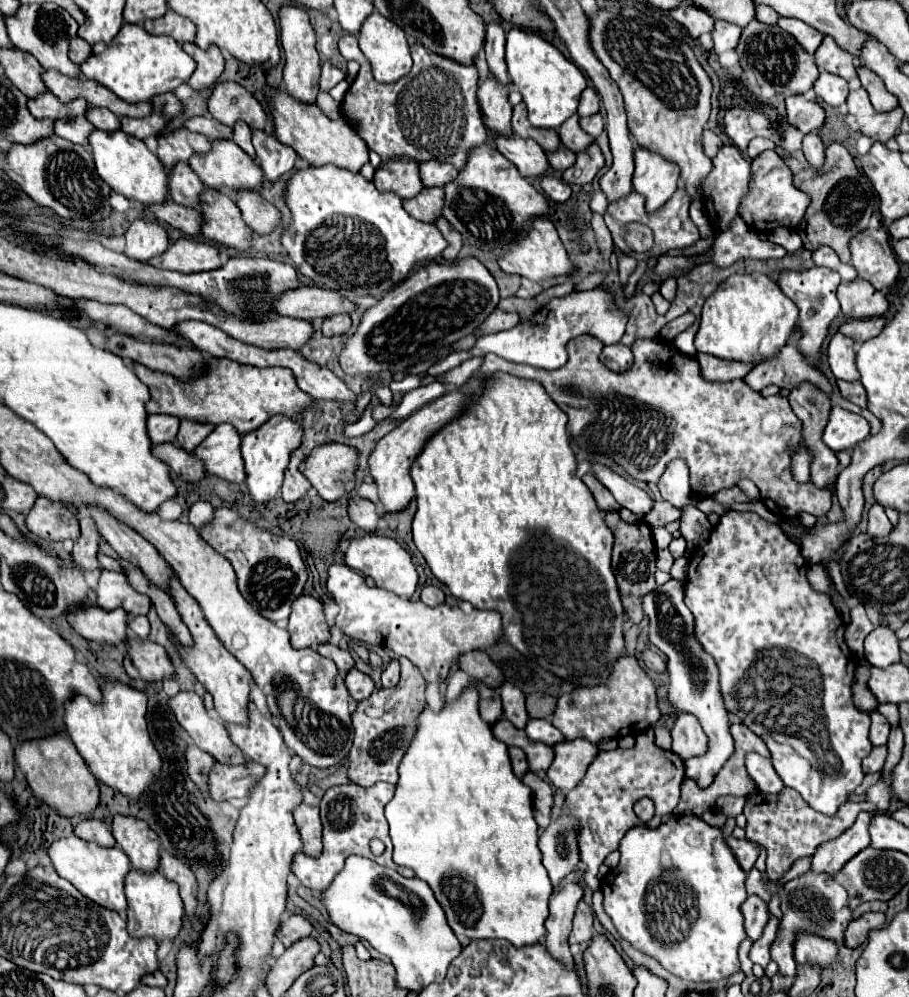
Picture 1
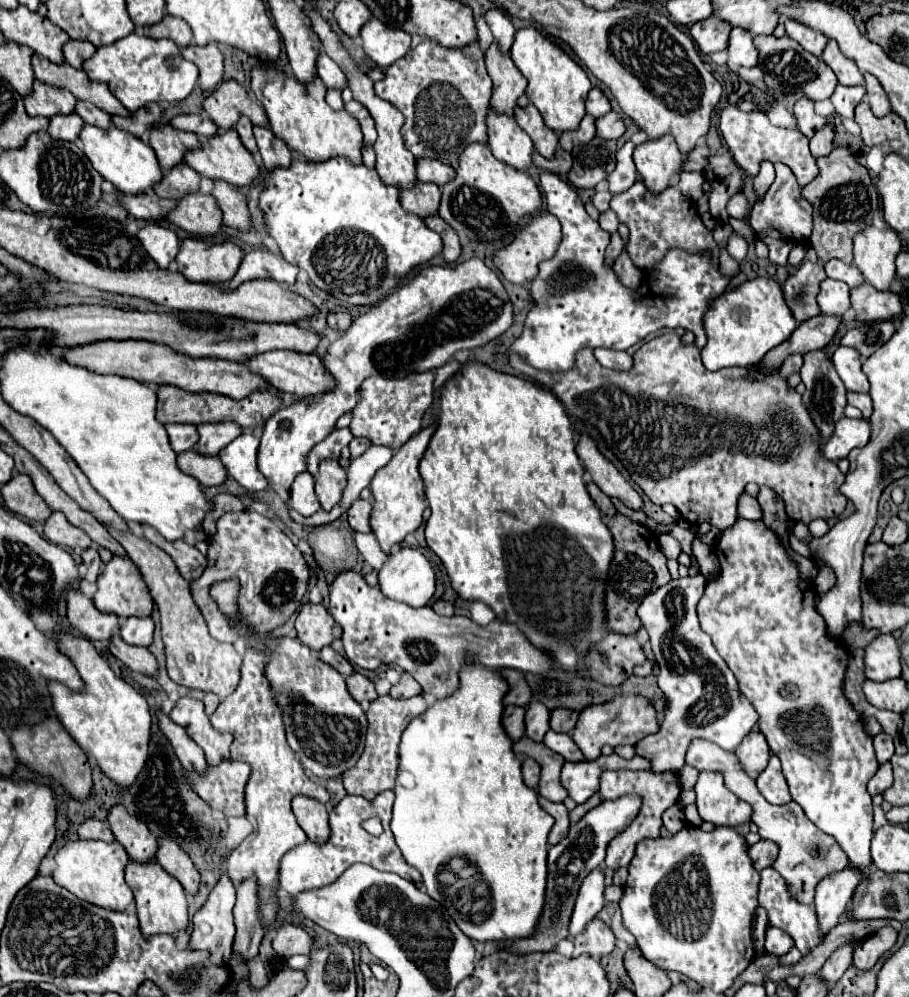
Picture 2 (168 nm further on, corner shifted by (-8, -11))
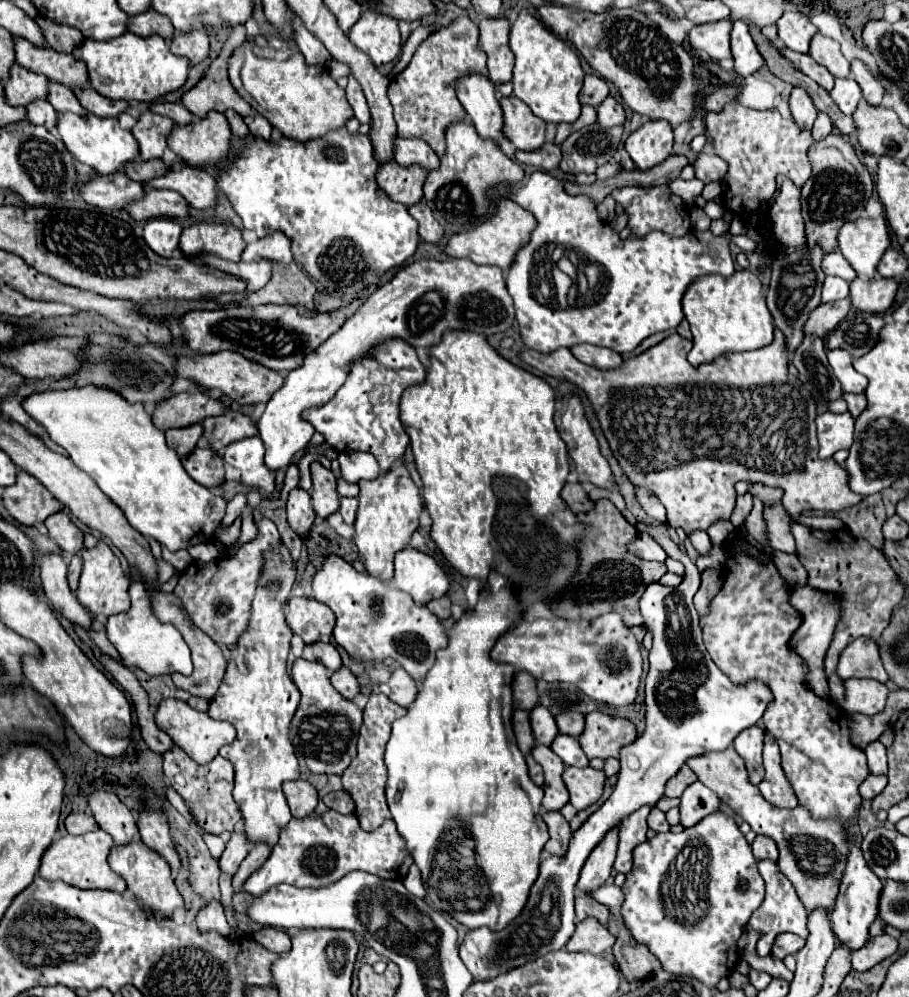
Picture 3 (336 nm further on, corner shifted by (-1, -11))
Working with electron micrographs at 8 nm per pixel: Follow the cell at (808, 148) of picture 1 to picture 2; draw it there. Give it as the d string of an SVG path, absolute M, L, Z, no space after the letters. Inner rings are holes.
M825 124L811 138L811 150L813 150L813 156L819 158L823 154L829 154L831 148L833 148L833 126L831 124Z

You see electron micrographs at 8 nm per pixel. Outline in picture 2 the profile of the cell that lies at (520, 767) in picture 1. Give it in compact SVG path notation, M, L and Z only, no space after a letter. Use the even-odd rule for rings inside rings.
M533 758L523 760L523 778L525 778L527 786L535 788L539 784L539 772L541 772L541 768Z

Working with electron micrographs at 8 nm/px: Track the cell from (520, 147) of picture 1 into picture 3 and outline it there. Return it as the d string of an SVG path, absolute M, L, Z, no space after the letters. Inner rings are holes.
M470 74L456 84L456 94L474 122L480 138L500 144L506 140L502 134L502 108L494 96L496 88L486 74Z

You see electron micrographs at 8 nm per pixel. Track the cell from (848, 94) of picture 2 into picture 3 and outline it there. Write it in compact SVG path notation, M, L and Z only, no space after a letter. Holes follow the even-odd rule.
M838 78L834 88L830 90L830 96L832 100L838 104L838 108L844 112L844 114L852 114L862 98L860 94L860 86L854 78Z

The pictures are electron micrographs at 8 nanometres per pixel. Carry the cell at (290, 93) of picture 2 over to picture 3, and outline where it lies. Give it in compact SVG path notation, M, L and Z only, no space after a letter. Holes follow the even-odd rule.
M288 40L282 44L280 50L274 50L272 46L256 46L256 52L264 52L262 56L250 52L254 50L254 46L256 44L250 42L246 46L240 46L232 54L230 68L228 68L230 82L236 88L236 92L258 114L262 114L266 120L272 122L274 128L282 132L282 136L298 138L298 142L308 142L310 138L322 138L322 134L328 134L330 130L344 128L346 122L354 118L354 112L350 104L346 102L344 90L338 88L338 84L330 78L328 68L306 66L296 42ZM286 64L288 64L288 70L286 70ZM240 72L242 72L242 80L240 80Z

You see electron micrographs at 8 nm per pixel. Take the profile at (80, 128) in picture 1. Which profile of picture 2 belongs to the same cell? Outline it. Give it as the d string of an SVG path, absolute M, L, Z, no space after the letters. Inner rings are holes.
M77 114L51 116L47 132L53 138L59 138L59 140L77 140L77 134L79 134L81 126L83 126L83 120Z

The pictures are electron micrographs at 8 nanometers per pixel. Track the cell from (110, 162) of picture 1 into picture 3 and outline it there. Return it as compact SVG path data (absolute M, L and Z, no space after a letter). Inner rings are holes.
M58 114L56 130L70 150L70 154L80 160L82 164L88 164L94 168L100 176L116 174L124 170L124 166L138 158L138 142L132 138L132 132L122 130L118 124L118 118L98 118L94 114L76 116L76 114Z

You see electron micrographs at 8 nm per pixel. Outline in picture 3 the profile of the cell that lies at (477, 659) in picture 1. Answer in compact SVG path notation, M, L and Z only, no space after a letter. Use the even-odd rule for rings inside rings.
M516 672L512 682L512 706L520 710L532 710L538 704L536 680L526 672Z

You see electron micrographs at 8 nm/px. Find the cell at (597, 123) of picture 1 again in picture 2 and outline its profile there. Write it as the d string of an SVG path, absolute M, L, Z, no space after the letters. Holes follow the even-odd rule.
M611 110L605 116L597 118L597 136L605 140L617 140L623 136L623 132L625 132L625 124L617 112Z

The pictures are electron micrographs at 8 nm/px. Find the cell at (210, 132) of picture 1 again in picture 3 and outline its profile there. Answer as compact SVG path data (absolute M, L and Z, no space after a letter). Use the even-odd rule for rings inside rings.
M158 102L158 104L152 104L150 110L162 114L162 116L172 118L172 120L174 120L176 124L180 124L180 126L188 126L188 124L194 120L194 116L192 116L180 102L178 102L178 104L162 104L162 102Z

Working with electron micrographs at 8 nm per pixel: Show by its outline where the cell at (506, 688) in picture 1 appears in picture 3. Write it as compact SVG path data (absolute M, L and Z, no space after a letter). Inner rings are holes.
M542 704L534 706L534 710L530 710L530 726L532 726L532 734L538 744L548 746L554 740L554 736L558 734L554 716Z

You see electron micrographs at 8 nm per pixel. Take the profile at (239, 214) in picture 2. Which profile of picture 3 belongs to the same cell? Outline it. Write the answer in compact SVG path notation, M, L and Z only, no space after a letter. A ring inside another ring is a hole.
M184 166L180 172L170 170L166 176L154 178L152 186L180 192L188 204L198 210L210 210L218 202L218 188L214 186L214 178L194 166Z

